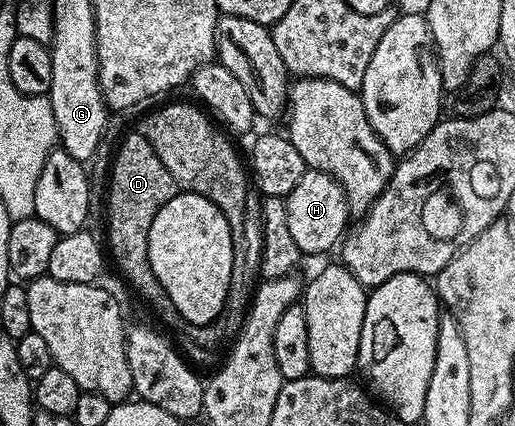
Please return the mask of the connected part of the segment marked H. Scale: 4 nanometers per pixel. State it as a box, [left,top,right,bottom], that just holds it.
[285,168,349,255]

